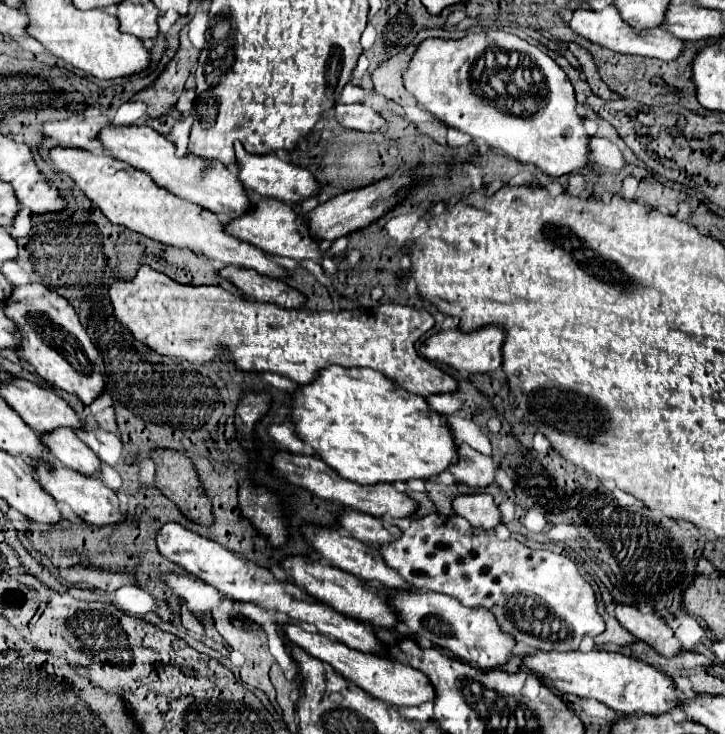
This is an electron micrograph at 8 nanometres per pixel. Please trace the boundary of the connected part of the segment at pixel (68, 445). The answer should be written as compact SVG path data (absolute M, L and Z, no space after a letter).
M55 429L55 433L41 435L43 443L49 447L51 457L55 457L65 467L79 471L83 475L97 475L103 469L103 461L83 443L71 429Z

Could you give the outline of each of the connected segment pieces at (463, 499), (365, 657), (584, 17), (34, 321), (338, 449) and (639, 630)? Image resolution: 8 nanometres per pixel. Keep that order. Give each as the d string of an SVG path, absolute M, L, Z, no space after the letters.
M487 493L461 495L453 501L453 509L457 515L465 517L479 529L495 529L497 525L501 525L501 511L495 505L493 497Z
M283 623L283 625L277 625L277 629L279 629L279 633L287 631L289 641L303 647L309 655L329 663L339 675L343 675L345 679L351 679L355 685L365 689L369 695L373 695L385 703L391 703L397 707L419 707L421 703L435 699L435 687L431 685L429 677L423 675L419 669L413 669L411 665L405 665L391 657L375 657L371 653L359 653L355 649L349 649L343 643L333 643L319 633L309 633L295 623Z
M613 5L605 7L599 13L577 9L577 11L573 11L569 27L573 31L577 31L579 35L587 37L589 41L599 43L599 45L603 45L611 51L617 51L617 53L629 53L629 55L641 55L641 57L655 57L655 59L663 59L663 61L673 61L673 59L681 57L681 53L685 49L685 43L679 37L675 37L673 33L665 31L665 29L651 29L651 31L645 29L643 33L639 33L637 29L631 29L631 25L627 25L621 19L619 11Z
M33 283L15 287L11 299L3 305L7 317L15 321L17 329L23 333L23 357L35 367L39 377L49 381L53 387L77 395L83 405L91 405L105 389L105 367L97 347L91 343L89 335L83 331L75 309L67 299L55 291Z
M337 365L323 369L315 383L303 385L295 391L293 413L301 417L301 421L295 423L299 439L311 445L341 477L363 485L407 483L409 479L427 481L459 461L459 445L455 443L449 425L429 407L425 397L411 395L383 373L371 369L343 369Z
M615 603L615 617L633 637L639 641L645 641L649 647L653 647L663 657L673 657L681 651L681 641L673 637L673 631L657 617L643 615L631 605Z

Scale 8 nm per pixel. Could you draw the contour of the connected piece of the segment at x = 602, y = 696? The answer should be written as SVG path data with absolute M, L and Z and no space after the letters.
M535 651L525 657L525 665L535 671L539 677L547 677L559 691L573 693L587 699L597 699L611 707L617 713L631 715L631 713L645 713L645 715L663 715L673 711L681 701L681 693L677 691L671 677L661 673L649 663L643 663L635 657L627 657L623 653L613 651Z

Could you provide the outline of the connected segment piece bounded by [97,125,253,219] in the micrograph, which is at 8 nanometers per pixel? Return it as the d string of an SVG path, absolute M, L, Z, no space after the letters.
M107 125L97 139L105 149L111 151L117 159L133 165L135 169L143 169L145 173L151 175L151 179L159 185L169 189L181 199L187 199L191 203L203 205L205 209L217 213L219 217L235 219L243 217L247 211L251 211L253 201L243 187L243 183L237 177L235 167L225 167L219 163L207 163L199 157L185 155L185 157L175 157L175 145L167 141L163 135L153 131L151 127L137 127L137 125Z

